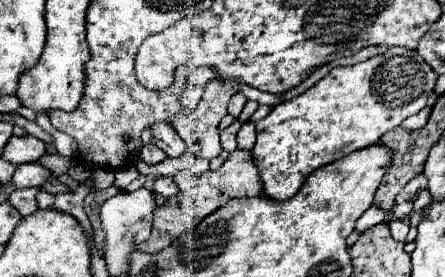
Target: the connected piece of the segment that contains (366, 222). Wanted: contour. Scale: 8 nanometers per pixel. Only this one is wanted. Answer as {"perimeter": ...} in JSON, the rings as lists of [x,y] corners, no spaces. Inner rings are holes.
{"perimeter":[[[371,206],[371,208],[357,220],[355,230],[357,230],[357,232],[365,232],[365,230],[377,226],[379,222],[383,222],[383,218],[385,218],[385,212],[379,212],[377,206]]]}

